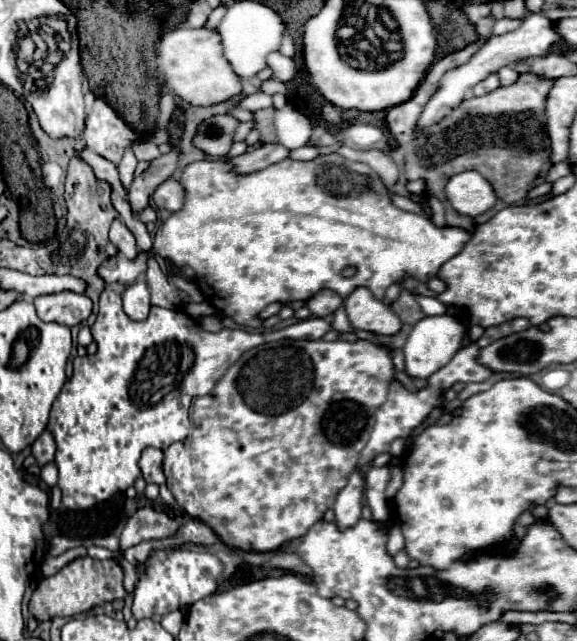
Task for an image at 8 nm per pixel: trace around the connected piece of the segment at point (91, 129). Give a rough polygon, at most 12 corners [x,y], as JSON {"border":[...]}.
{"border":[[97,97],[87,115],[87,147],[119,165],[143,137]]}

